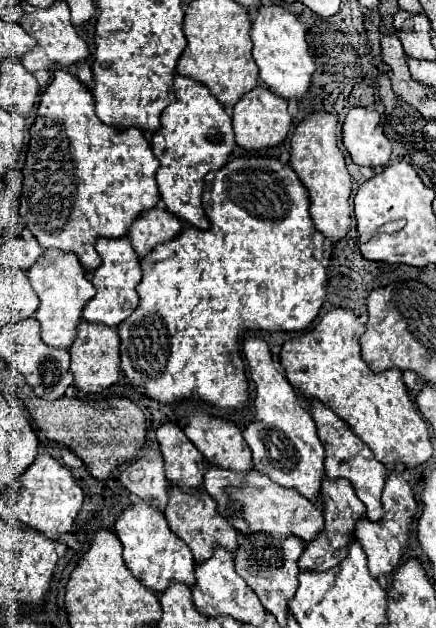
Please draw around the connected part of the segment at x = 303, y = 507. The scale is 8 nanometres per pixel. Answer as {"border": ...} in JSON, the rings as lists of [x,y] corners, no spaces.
{"border":[[[209,462],[203,488],[217,500],[221,516],[225,516],[239,532],[269,532],[275,538],[295,534],[309,542],[317,534],[317,528],[321,528],[323,512],[317,502],[311,502],[295,488],[283,488],[275,484],[267,474],[259,472],[257,468],[235,472]]]}

